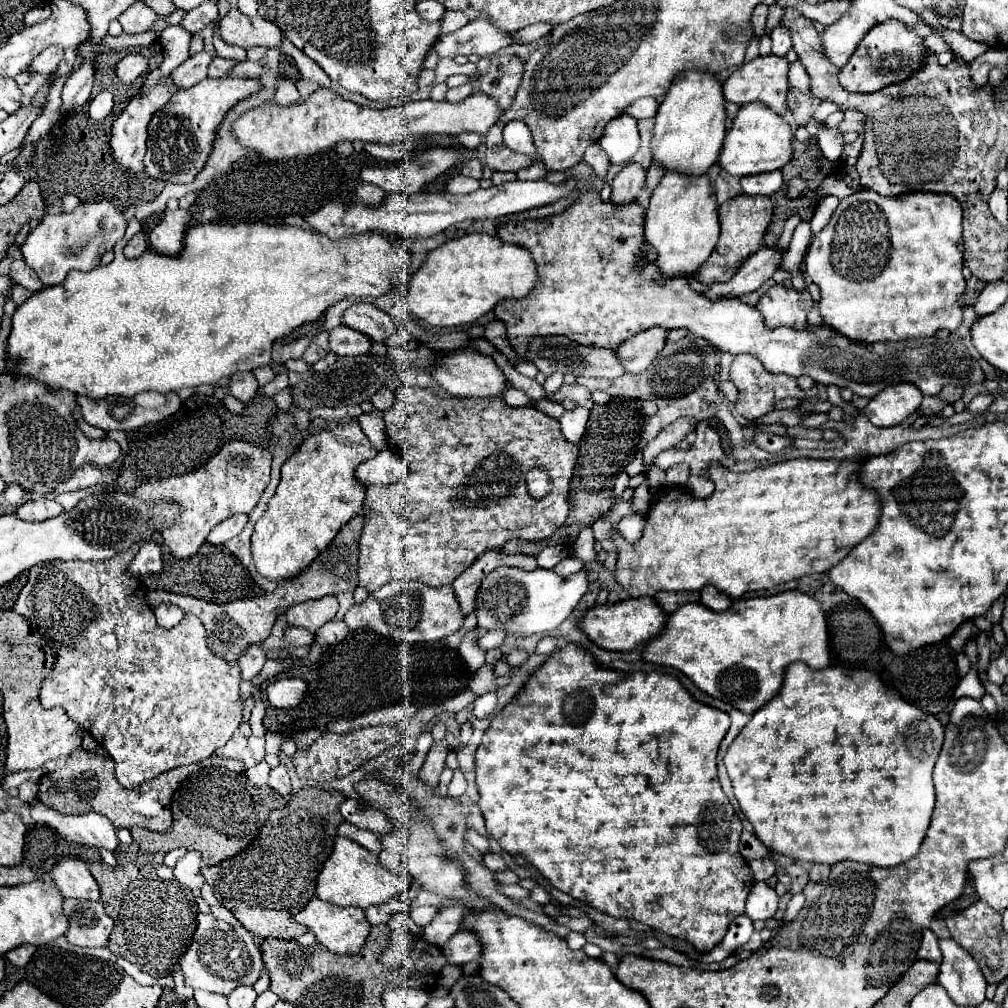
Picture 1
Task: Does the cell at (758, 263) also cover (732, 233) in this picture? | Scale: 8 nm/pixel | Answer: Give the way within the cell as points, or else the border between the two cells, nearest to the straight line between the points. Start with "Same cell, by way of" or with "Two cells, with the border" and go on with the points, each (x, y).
Two cells, with the border (709, 285), (729, 281), (736, 274), (736, 271), (741, 268), (741, 264), (749, 259), (749, 256), (756, 254), (764, 247)

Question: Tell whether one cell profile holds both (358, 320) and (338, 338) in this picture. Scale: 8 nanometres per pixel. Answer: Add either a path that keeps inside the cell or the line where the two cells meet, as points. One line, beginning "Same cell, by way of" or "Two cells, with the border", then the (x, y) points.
Two cells, with the border (342, 325), (365, 334), (372, 341)

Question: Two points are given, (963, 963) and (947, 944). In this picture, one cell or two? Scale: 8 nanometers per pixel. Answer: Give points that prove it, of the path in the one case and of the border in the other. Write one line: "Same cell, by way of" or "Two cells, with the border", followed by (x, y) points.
Same cell, by way of (958, 953)

